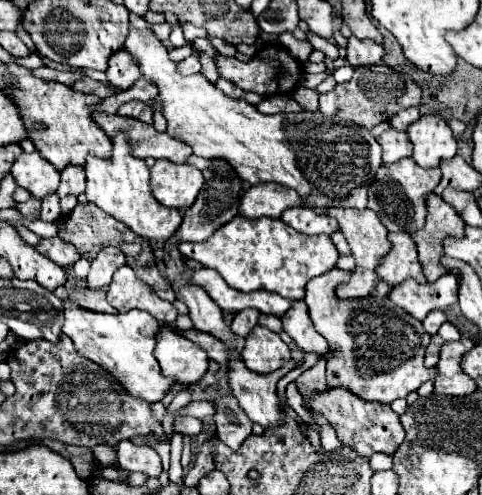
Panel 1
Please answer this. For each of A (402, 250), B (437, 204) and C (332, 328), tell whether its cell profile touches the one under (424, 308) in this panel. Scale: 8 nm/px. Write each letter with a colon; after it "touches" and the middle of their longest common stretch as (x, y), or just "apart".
A: touches (410, 278)
B: touches (439, 277)
C: touches (402, 309)

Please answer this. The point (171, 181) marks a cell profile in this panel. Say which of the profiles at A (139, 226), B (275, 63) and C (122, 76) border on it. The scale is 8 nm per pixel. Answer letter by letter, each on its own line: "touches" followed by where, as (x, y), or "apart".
A: touches (157, 199)
B: apart
C: apart

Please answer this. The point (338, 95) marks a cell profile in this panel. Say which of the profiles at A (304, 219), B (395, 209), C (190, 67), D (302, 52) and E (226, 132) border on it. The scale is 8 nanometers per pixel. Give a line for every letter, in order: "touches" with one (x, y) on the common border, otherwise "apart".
A: apart
B: apart
C: apart
D: apart
E: touches (344, 119)

